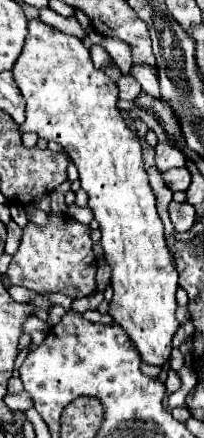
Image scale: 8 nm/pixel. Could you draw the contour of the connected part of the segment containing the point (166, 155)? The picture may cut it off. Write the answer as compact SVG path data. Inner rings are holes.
M160 142L156 146L154 160L156 160L156 168L160 172L166 172L170 168L182 168L182 166L186 166L186 156L178 148L174 148L174 146L166 144L166 142Z

